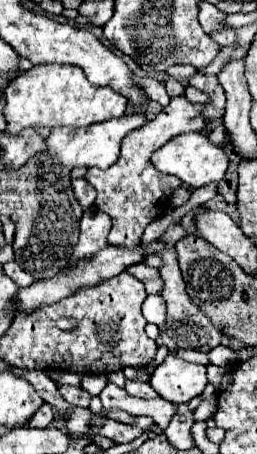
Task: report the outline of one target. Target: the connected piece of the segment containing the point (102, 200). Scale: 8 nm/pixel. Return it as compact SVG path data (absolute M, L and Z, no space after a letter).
M184 96L172 98L170 104L154 118L148 120L138 130L132 130L122 140L122 152L114 166L108 170L88 170L86 180L96 188L96 202L94 206L102 212L106 212L112 218L112 230L108 234L108 242L122 248L134 248L140 246L140 236L144 228L162 214L162 200L164 200L164 212L168 210L168 202L172 192L182 184L176 176L166 175L150 163L150 154L158 150L162 144L170 142L170 138L176 138L176 134L184 132L200 132L204 130L206 122L202 116L202 104L190 104Z

